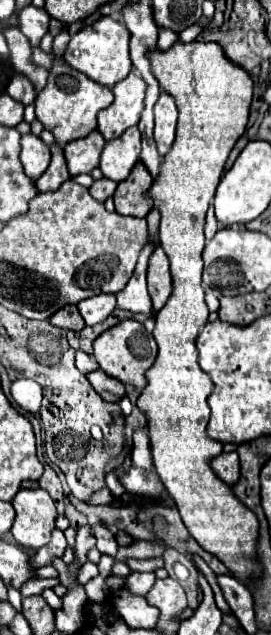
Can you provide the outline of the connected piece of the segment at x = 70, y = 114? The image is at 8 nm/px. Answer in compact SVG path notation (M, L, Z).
M58 36L54 38L54 64L50 68L48 84L36 98L36 118L42 122L46 130L52 132L58 144L68 144L70 140L80 140L88 136L96 128L96 114L104 108L108 108L114 100L112 90L106 86L96 84L82 72L70 68L62 60L62 52L66 50L66 40L60 40Z

